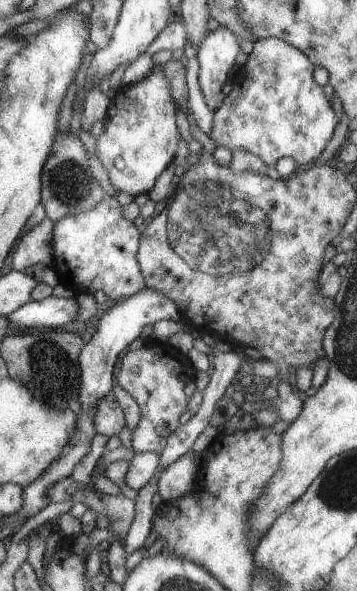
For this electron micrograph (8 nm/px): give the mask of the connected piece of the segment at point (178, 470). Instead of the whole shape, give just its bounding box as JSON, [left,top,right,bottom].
[156,455,197,502]

